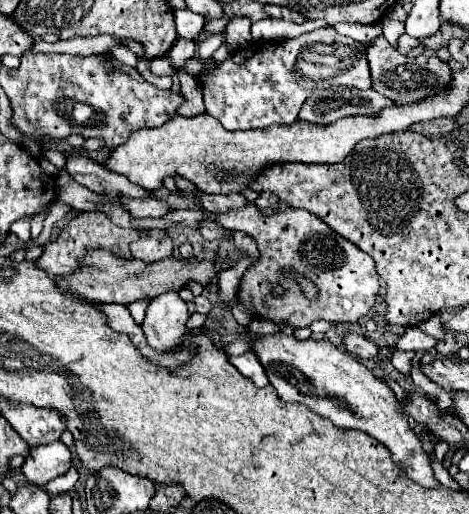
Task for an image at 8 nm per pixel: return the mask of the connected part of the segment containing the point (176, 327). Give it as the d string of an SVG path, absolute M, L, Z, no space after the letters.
M165 292L159 294L159 298L153 298L147 306L145 320L143 320L143 332L147 336L147 342L157 352L169 352L173 350L183 334L183 300L179 292Z

